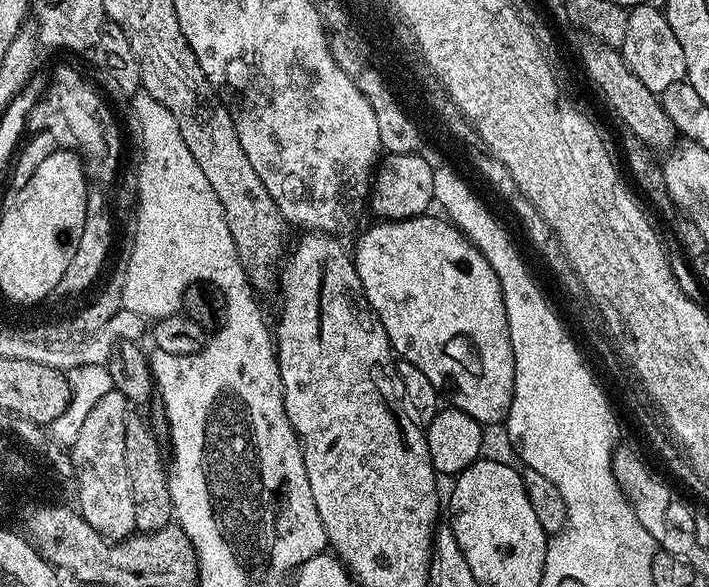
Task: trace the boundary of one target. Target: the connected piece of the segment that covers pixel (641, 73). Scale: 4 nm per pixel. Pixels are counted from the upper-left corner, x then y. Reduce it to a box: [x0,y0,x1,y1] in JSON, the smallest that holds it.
[618,2,687,92]

